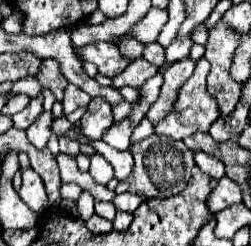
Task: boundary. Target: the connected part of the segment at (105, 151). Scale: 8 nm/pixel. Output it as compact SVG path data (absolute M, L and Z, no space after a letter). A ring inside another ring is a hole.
M74 129L68 131L68 135L80 143L90 144L98 153L100 153L112 166L114 169L114 178L118 182L126 179L132 172L134 166L134 159L129 150L118 151L108 144L104 143L102 140L93 141L86 137L76 137Z

